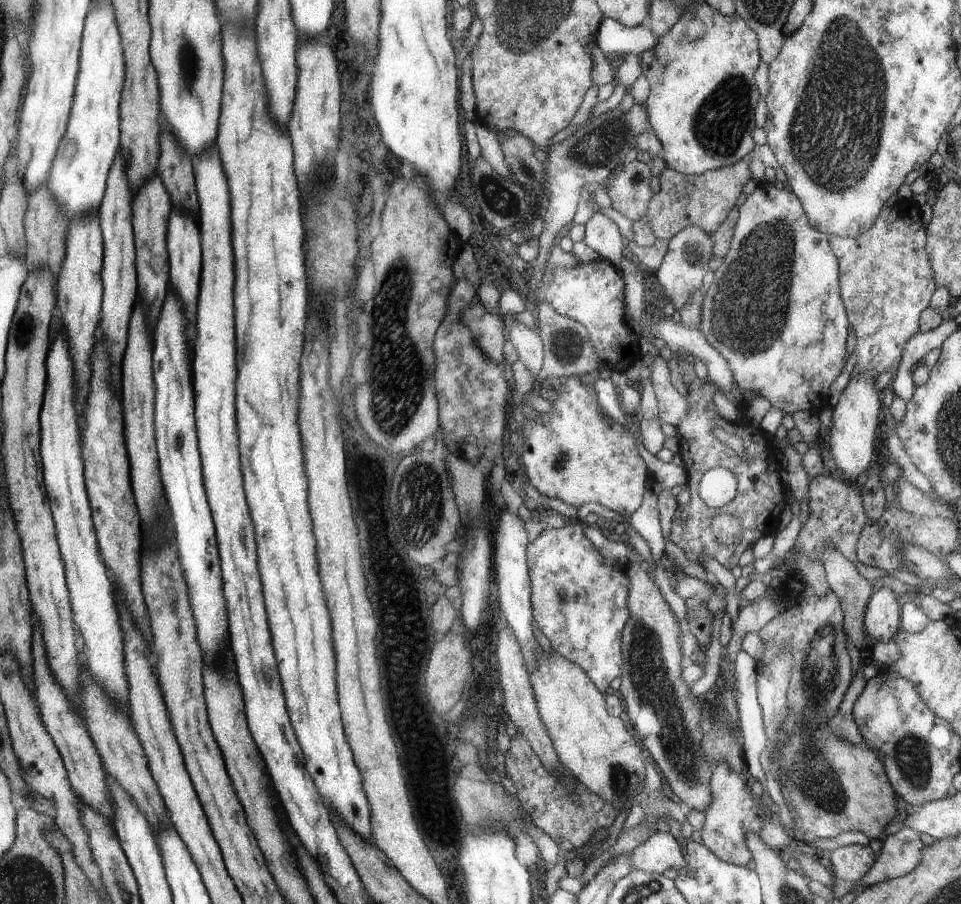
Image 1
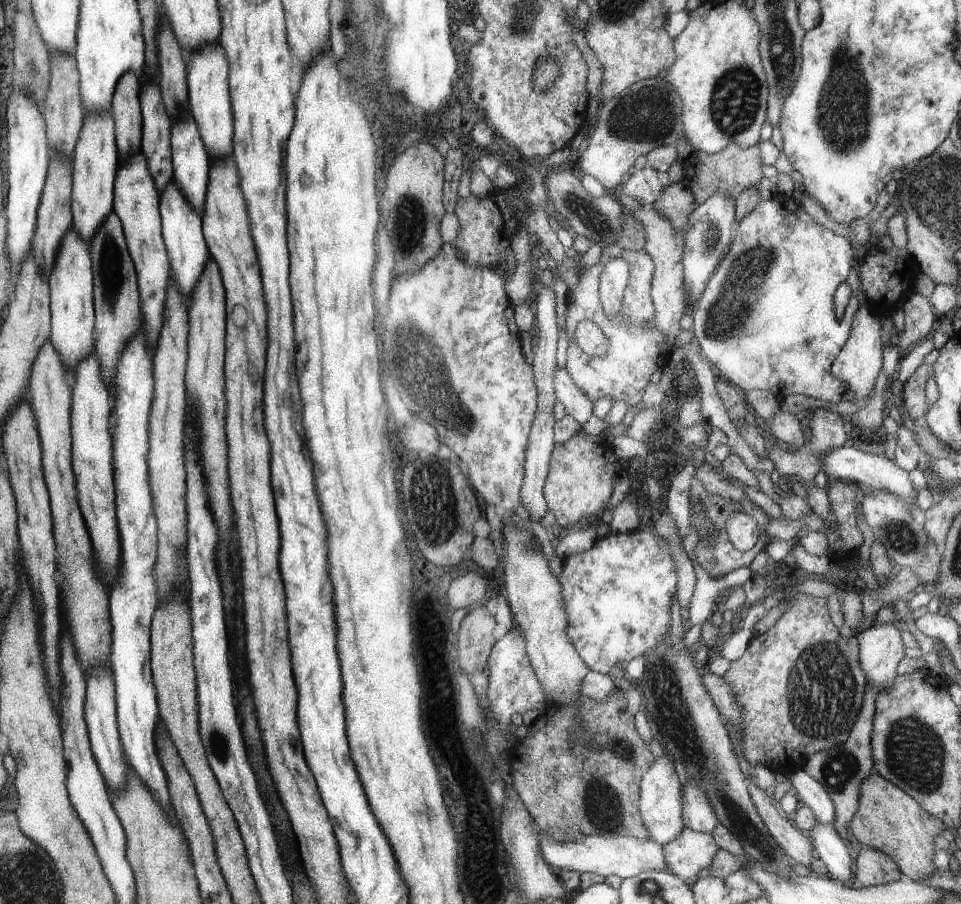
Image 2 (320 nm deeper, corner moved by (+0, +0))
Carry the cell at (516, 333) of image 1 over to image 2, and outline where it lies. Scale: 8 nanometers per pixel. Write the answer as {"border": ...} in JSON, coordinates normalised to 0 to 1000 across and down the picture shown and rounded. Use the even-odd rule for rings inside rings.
{"border":[[[578,408],[574,424],[579,442],[587,449],[589,458],[605,471],[616,459],[617,442],[598,427],[588,408]]]}

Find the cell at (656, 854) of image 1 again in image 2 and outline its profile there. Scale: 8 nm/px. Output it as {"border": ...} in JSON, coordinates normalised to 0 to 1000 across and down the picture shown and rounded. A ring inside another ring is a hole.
{"border":[[[712,914],[698,931],[688,938],[692,958],[698,967],[713,973],[739,957],[747,936],[739,921],[728,921]]]}

